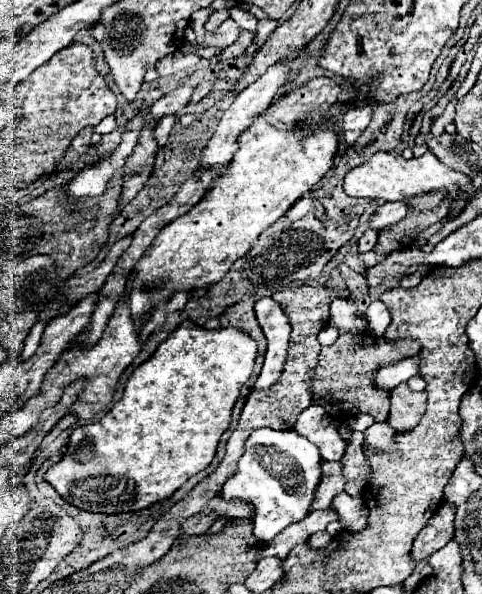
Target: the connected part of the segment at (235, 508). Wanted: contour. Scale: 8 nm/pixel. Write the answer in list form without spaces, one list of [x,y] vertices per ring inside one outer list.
[[[216,495],[216,499],[210,499],[208,509],[212,509],[218,515],[224,515],[224,517],[238,517],[238,519],[246,519],[246,521],[252,521],[254,519],[252,507],[248,503],[226,501],[220,495]]]

